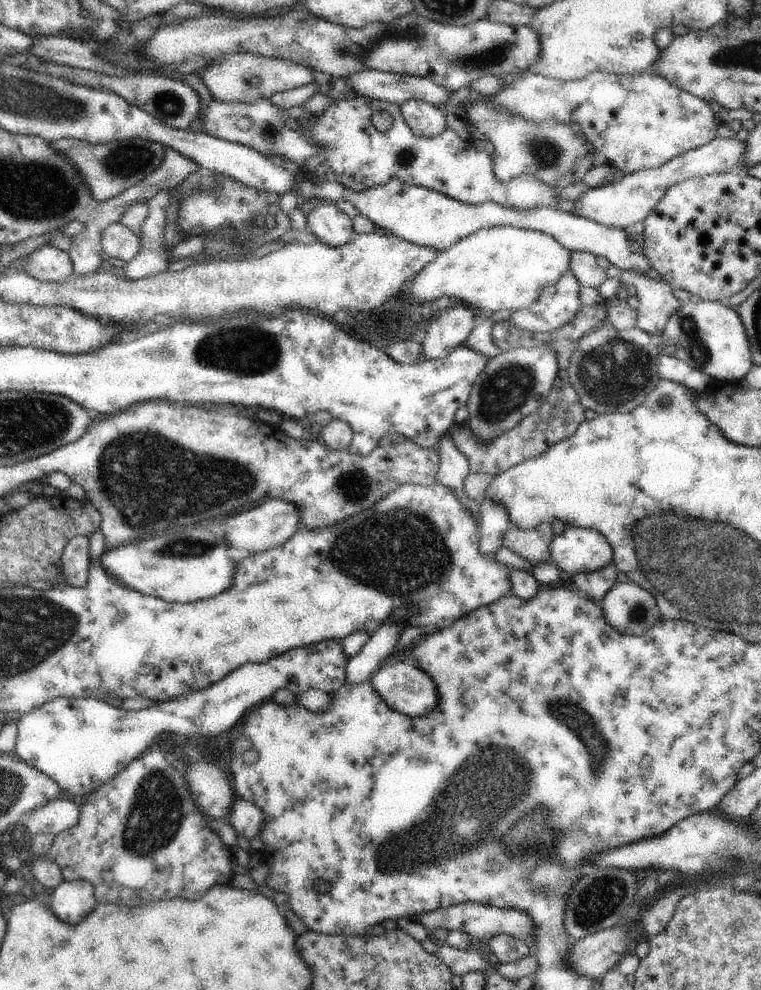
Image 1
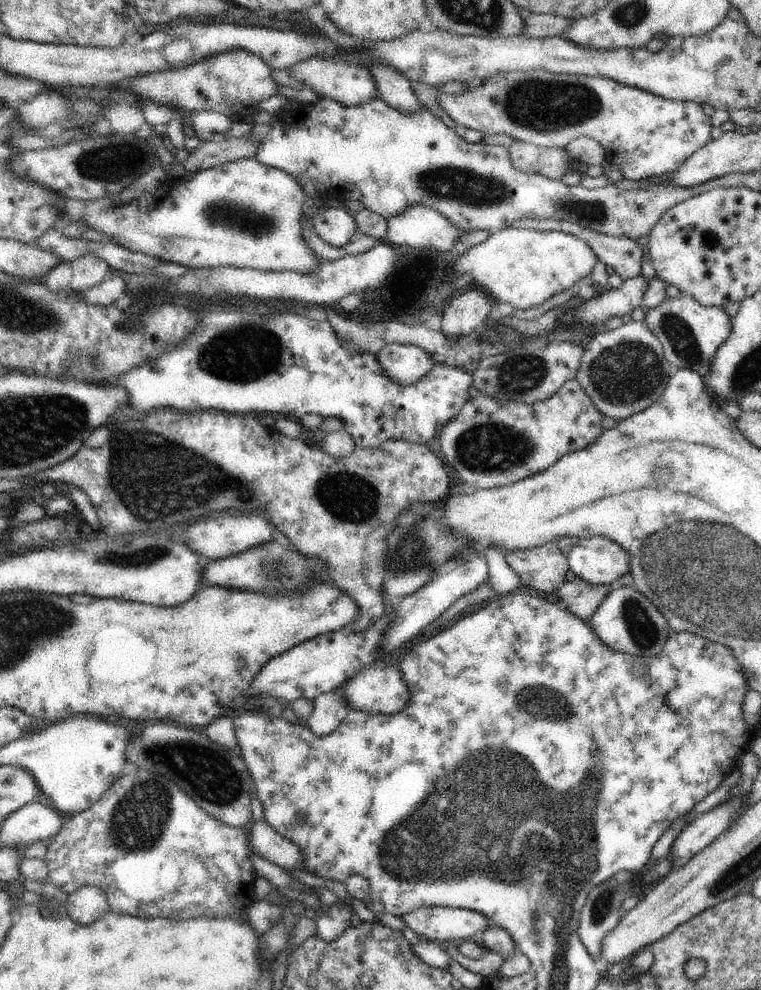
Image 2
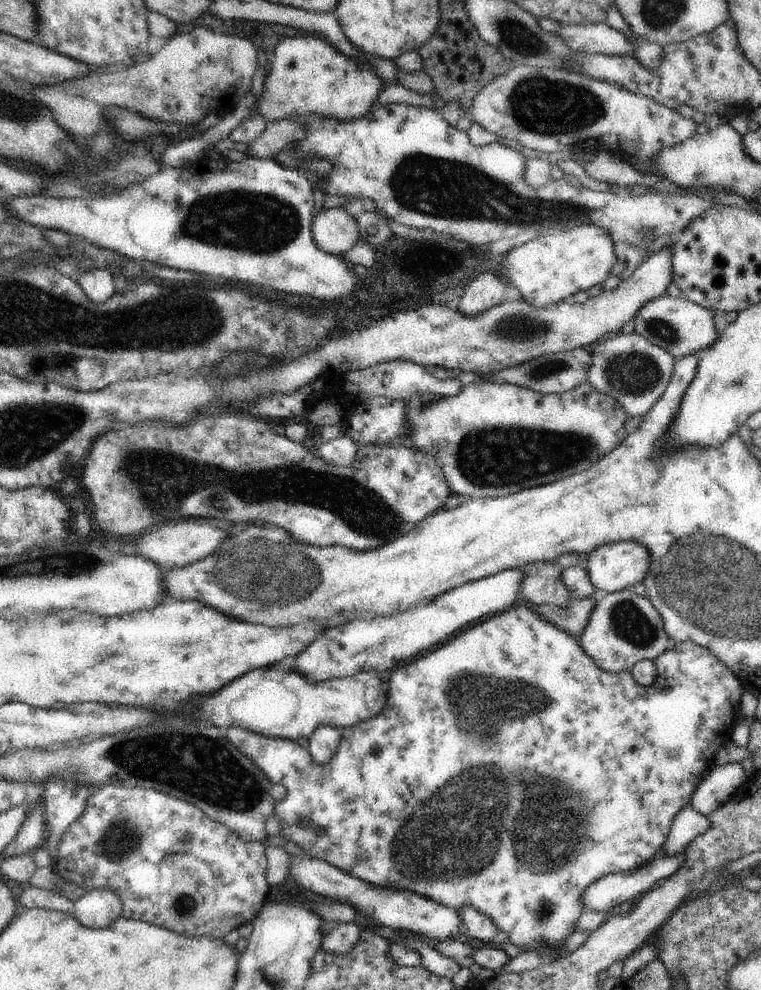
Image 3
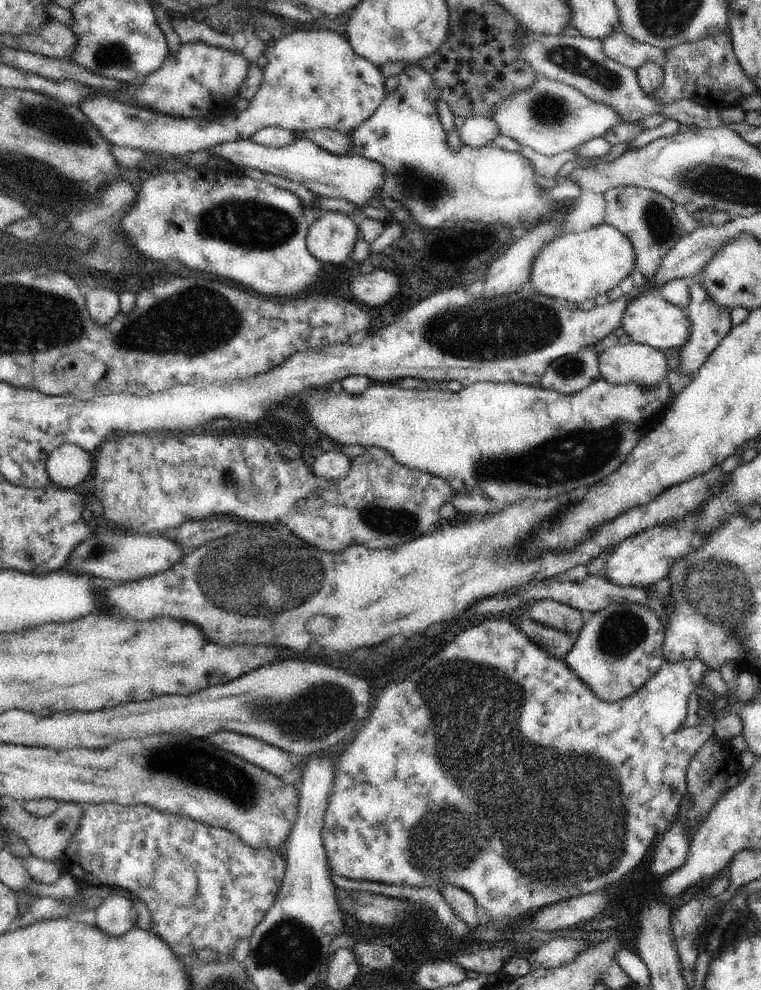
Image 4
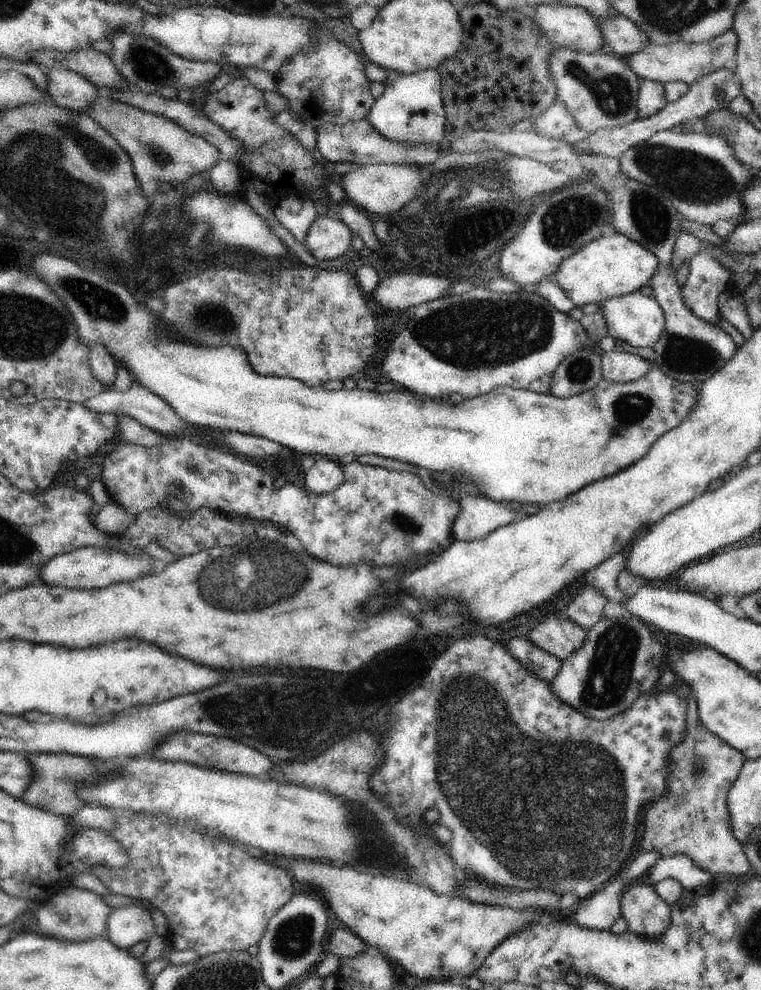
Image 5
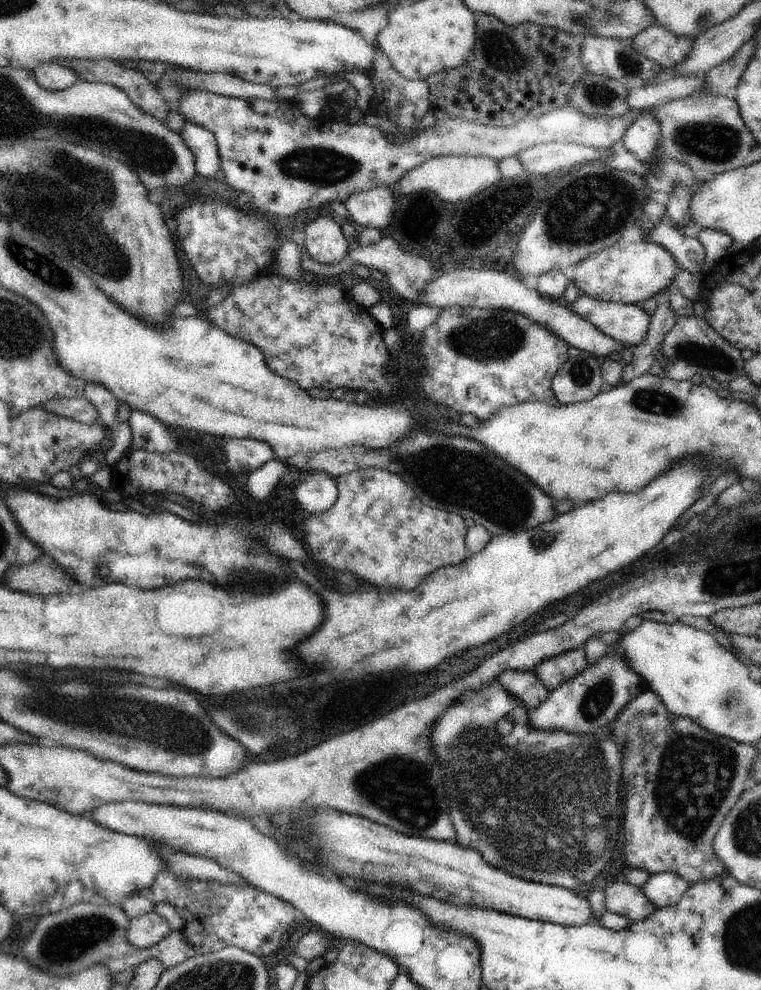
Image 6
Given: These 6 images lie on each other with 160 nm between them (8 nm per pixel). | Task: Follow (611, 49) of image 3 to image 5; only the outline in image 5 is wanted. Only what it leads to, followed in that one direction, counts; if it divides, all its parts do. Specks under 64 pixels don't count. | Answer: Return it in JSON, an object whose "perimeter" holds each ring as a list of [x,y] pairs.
{"perimeter":[[[730,28],[724,34],[705,43],[677,42],[668,46],[652,43],[627,58],[630,61],[631,69],[639,76],[640,80],[656,81],[662,84],[670,81],[684,81],[692,85],[699,78],[732,65],[737,51],[737,42],[736,31]]]}

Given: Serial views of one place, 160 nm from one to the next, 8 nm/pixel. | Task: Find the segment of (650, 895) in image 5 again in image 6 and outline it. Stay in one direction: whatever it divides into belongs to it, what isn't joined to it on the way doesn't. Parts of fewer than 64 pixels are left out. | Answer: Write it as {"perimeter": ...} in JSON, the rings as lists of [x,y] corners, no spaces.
{"perimeter":[[[626,881],[614,882],[605,889],[605,907],[608,911],[626,916],[630,922],[644,920],[656,911],[641,887],[628,884]]]}

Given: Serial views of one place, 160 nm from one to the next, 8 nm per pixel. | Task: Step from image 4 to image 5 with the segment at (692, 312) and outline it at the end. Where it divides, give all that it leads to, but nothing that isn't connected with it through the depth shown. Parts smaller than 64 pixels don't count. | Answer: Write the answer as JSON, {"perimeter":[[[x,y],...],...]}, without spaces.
{"perimeter":[[[703,249],[689,262],[689,276],[681,290],[684,304],[706,322],[718,322],[718,295],[730,285],[730,271]]]}

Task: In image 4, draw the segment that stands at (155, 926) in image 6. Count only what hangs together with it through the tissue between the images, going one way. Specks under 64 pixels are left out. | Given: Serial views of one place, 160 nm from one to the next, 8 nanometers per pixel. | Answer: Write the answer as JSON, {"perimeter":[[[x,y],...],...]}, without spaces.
{"perimeter":[[[121,892],[103,899],[96,910],[95,926],[110,936],[124,936],[137,926],[138,910],[129,895]]]}

